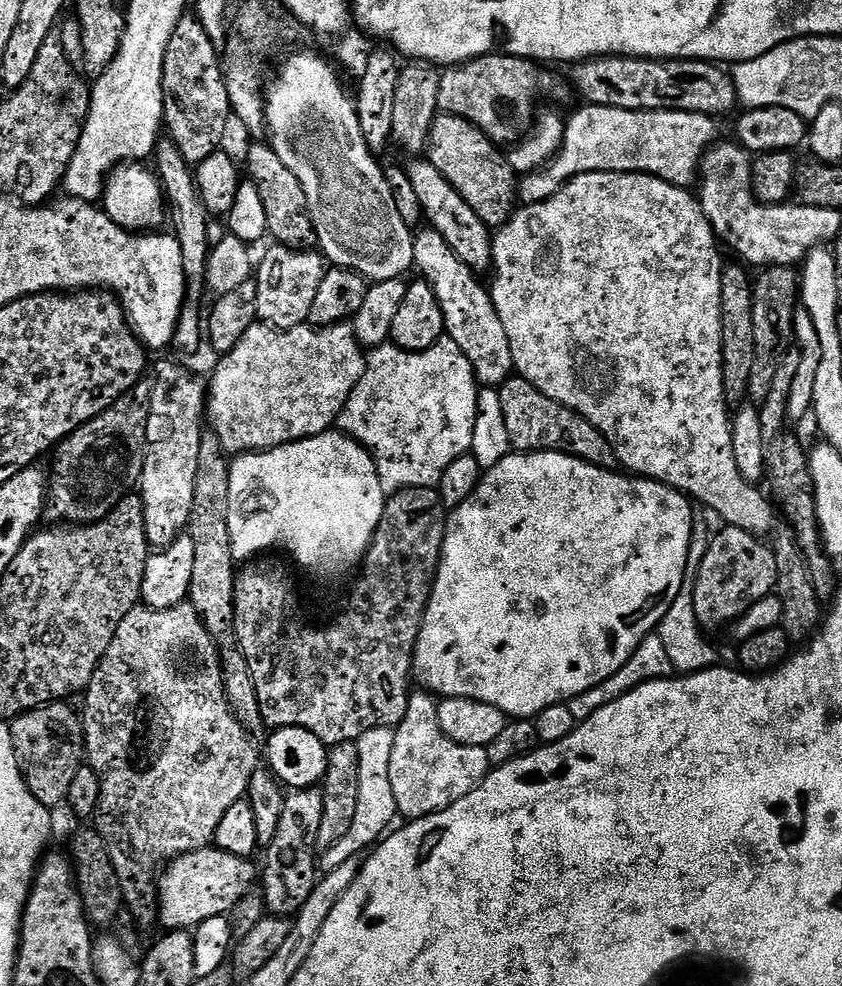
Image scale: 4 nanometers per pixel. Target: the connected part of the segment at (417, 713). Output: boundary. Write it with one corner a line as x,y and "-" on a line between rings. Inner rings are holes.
413,691
408,697
406,718
394,729
396,737
394,750
390,754
390,787
394,790
397,813
408,820
420,820
423,816
449,808
454,802
473,792
490,771
487,748
462,746
442,734
442,726
438,726
436,706
437,701
427,691

